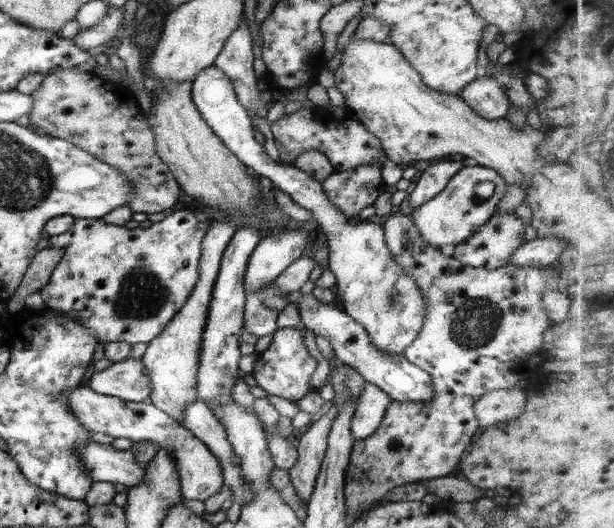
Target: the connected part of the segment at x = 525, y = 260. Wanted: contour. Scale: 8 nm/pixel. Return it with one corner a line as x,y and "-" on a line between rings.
538,237
520,244
514,250
510,265
518,267
547,267
557,264
557,259
564,253
566,243
558,237

